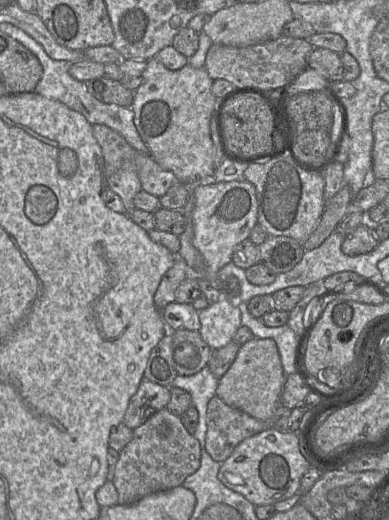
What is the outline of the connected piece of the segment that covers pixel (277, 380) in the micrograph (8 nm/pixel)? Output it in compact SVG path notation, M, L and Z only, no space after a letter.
M256 338L240 346L236 358L227 372L218 380L216 396L228 406L247 413L261 421L271 420L280 404L285 382L277 345L270 338Z

